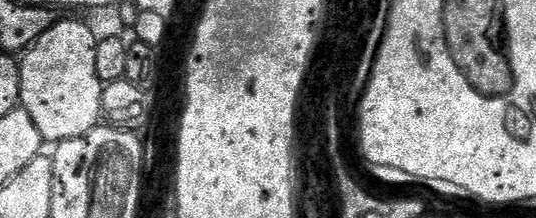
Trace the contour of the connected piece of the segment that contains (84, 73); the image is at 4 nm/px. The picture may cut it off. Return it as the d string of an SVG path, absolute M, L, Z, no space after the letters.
M65 19L54 22L53 26L47 28L43 33L43 37L39 37L33 46L28 48L20 56L19 62L21 65L21 107L27 113L31 113L31 121L35 121L35 129L39 129L42 140L48 141L50 144L56 145L74 139L75 137L83 137L88 131L94 131L96 127L102 122L101 117L101 88L103 86L99 73L95 73L95 49L97 48L99 39L98 36L93 36L93 31L85 23L80 23L77 19Z

